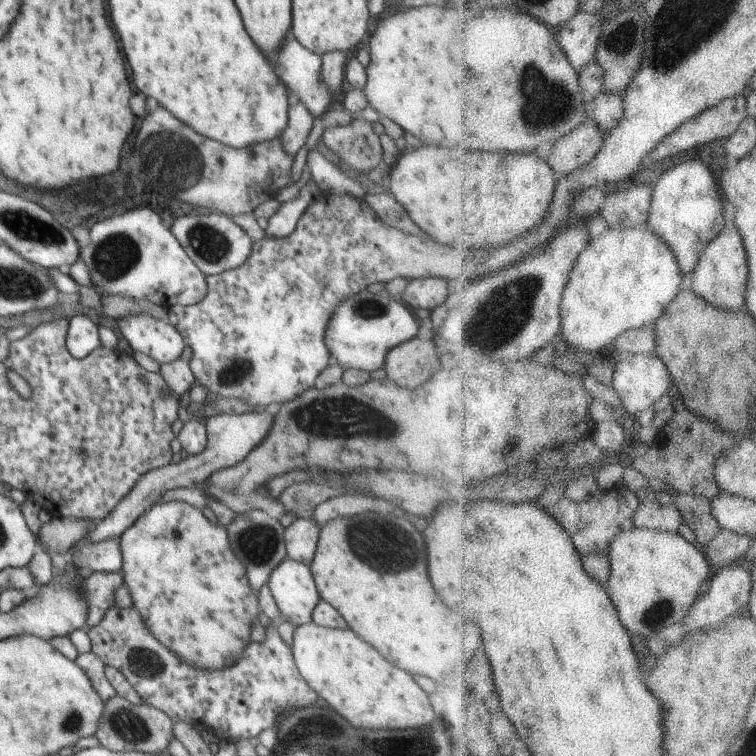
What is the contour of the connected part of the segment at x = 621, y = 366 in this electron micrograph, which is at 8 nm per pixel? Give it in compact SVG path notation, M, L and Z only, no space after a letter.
M625 353L618 360L613 375L613 387L622 401L623 409L629 416L637 416L640 412L648 410L656 402L664 398L664 394L670 392L673 378L668 365L655 354L631 354Z

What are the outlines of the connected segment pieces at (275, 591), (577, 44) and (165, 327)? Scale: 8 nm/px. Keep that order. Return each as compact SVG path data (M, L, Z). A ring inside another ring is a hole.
M287 556L270 574L268 586L280 609L282 621L288 621L294 627L313 622L312 613L321 598L309 565Z
M581 11L561 31L559 40L579 73L590 62L597 60L602 42L602 20L604 18L598 12Z
M148 313L130 314L117 322L119 332L134 352L151 356L160 365L180 358L184 350L185 342L178 330Z

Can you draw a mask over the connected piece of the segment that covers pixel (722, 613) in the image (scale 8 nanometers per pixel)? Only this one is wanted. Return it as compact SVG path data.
M737 563L735 566L716 570L712 577L712 584L709 591L701 601L696 601L690 614L682 622L667 628L661 633L655 634L648 639L650 650L656 650L658 654L668 652L672 646L680 644L684 638L690 636L697 630L714 632L725 625L733 616L743 610L748 609L752 600L752 590L754 590L753 565L747 563Z

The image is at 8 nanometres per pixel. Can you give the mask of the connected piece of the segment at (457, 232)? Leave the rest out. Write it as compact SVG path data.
M409 146L398 156L396 164L390 168L389 176L386 178L386 186L396 202L406 210L406 214L410 214L410 218L424 230L424 235L432 238L438 244L446 247L461 248L463 251L477 248L481 254L487 250L497 247L506 247L509 243L520 239L524 234L530 232L533 228L540 226L555 202L555 196L559 188L559 181L556 180L556 171L552 168L549 161L544 161L537 152L531 154L496 154L496 152L460 152L460 150L448 150L448 148L440 148L440 146L422 146L412 150Z

